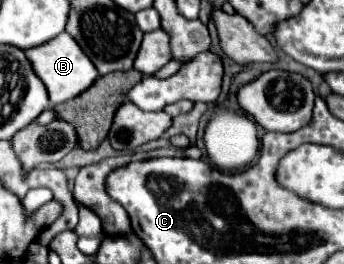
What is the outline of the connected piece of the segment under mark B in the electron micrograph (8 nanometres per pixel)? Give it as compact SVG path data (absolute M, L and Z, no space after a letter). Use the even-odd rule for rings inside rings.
M66 31L60 33L58 37L54 37L52 41L40 45L40 47L28 49L26 55L32 61L32 67L34 67L36 75L44 81L52 105L64 103L64 101L74 99L76 95L84 93L84 89L88 89L98 77L98 71L92 65L92 61L88 59L88 55L80 49L80 45L74 41L74 37L68 35Z

